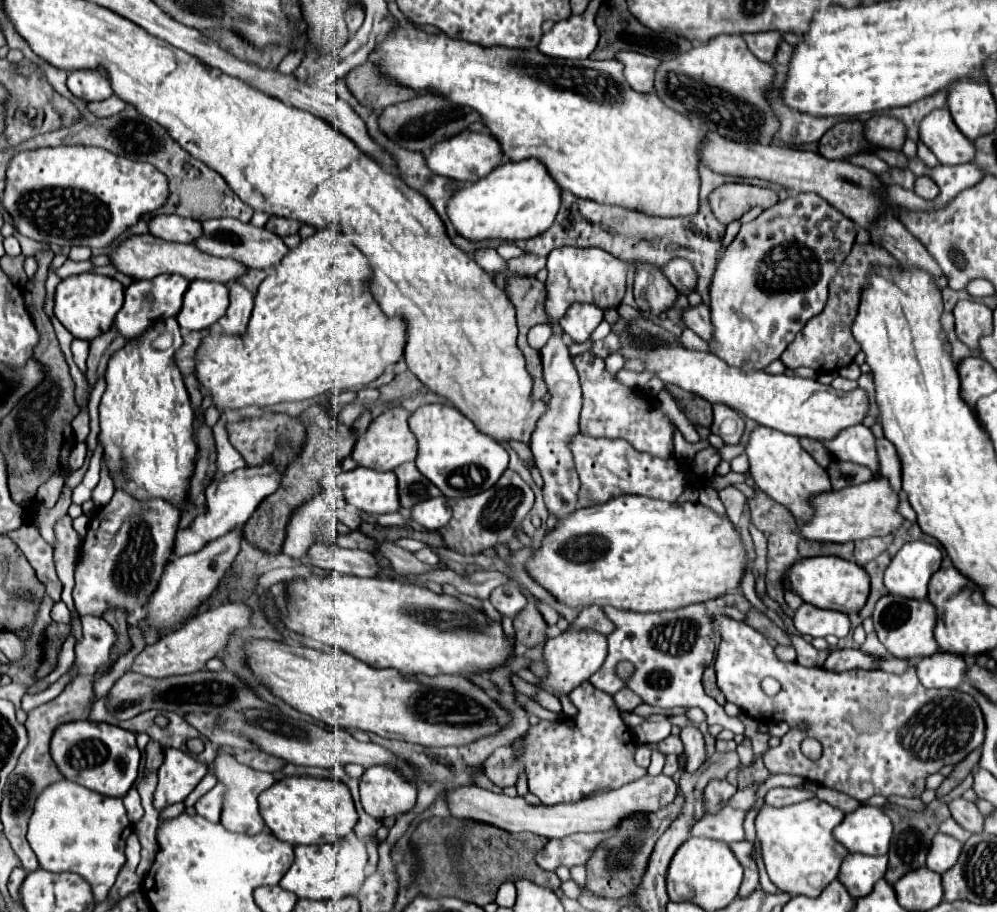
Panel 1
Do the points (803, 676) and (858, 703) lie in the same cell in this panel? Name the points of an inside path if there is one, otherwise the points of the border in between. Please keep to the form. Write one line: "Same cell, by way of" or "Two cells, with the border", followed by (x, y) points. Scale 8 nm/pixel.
Same cell, by way of (823, 678), (841, 689), (845, 705)

